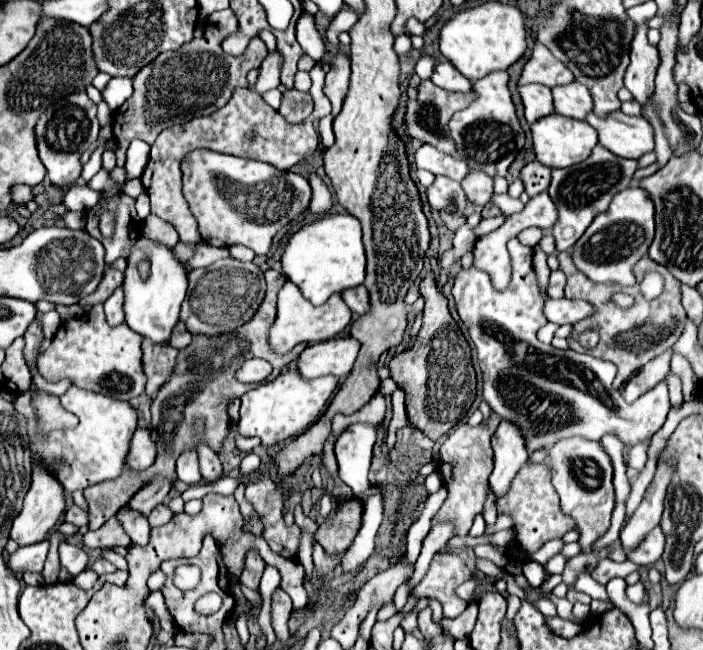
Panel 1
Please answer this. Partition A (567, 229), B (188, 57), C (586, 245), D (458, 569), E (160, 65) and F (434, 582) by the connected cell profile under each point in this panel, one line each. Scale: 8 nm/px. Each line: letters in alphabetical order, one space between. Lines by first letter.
A
B E
C
D F

